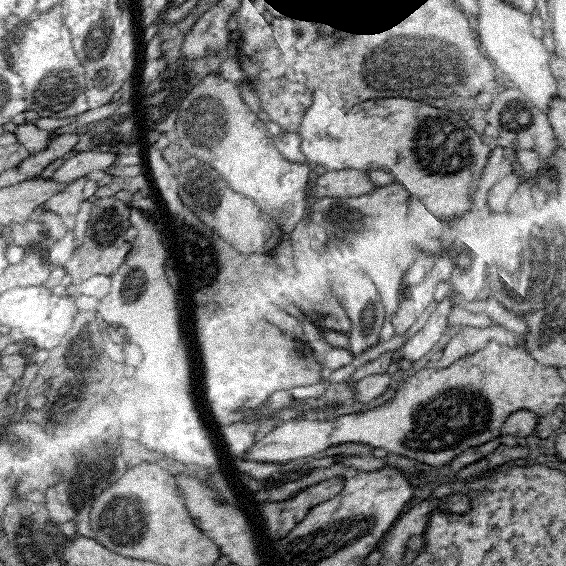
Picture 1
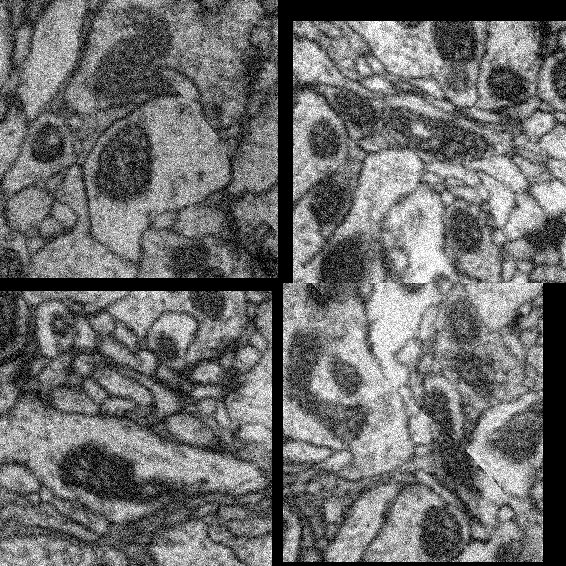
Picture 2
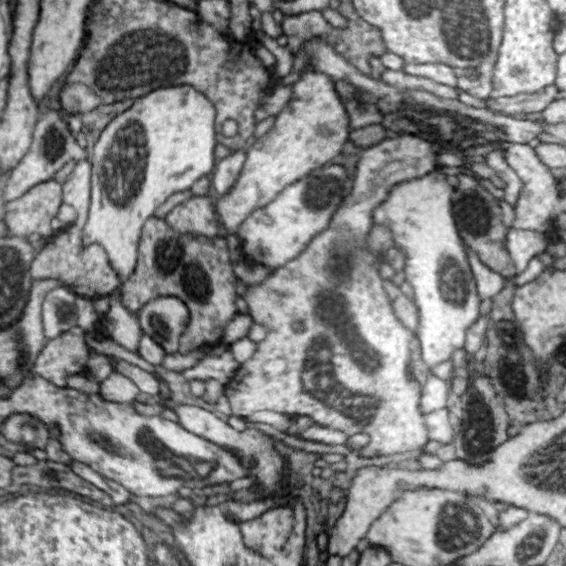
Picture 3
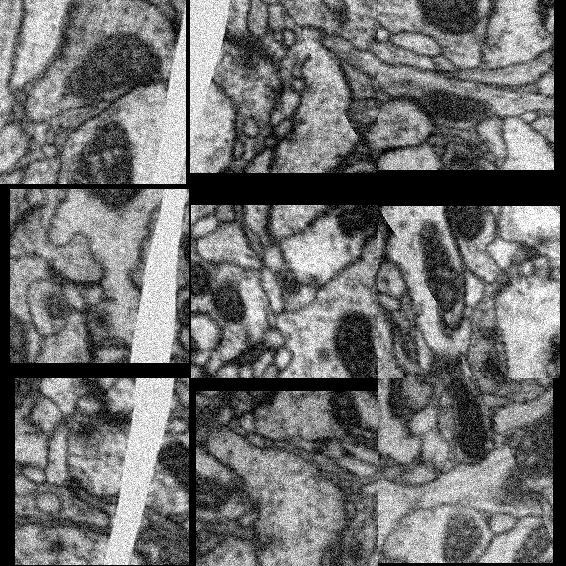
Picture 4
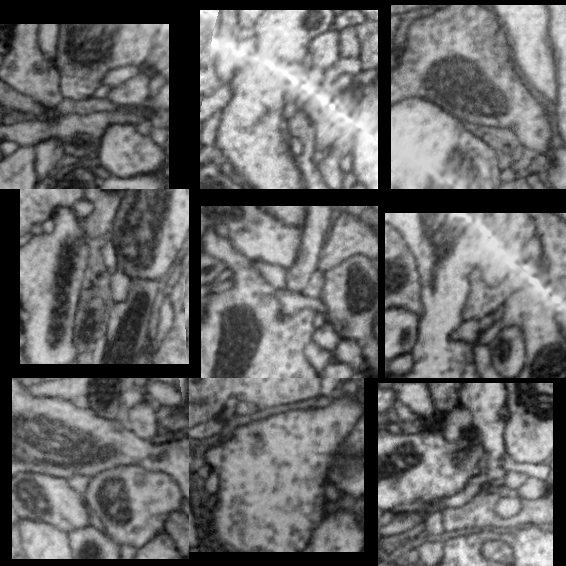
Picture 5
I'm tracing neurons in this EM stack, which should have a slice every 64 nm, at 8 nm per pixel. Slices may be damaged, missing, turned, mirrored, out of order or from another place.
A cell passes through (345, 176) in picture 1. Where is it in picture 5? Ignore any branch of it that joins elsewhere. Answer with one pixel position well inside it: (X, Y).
(349, 236)

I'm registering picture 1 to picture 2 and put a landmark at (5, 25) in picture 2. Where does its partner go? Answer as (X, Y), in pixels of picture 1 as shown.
(553, 1)

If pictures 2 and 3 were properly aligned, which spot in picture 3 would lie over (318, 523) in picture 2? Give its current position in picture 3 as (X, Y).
(323, 507)

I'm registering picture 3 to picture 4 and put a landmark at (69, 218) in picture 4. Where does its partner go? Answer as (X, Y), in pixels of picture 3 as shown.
(89, 232)

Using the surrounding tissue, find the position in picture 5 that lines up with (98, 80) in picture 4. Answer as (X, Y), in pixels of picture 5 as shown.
(473, 100)

